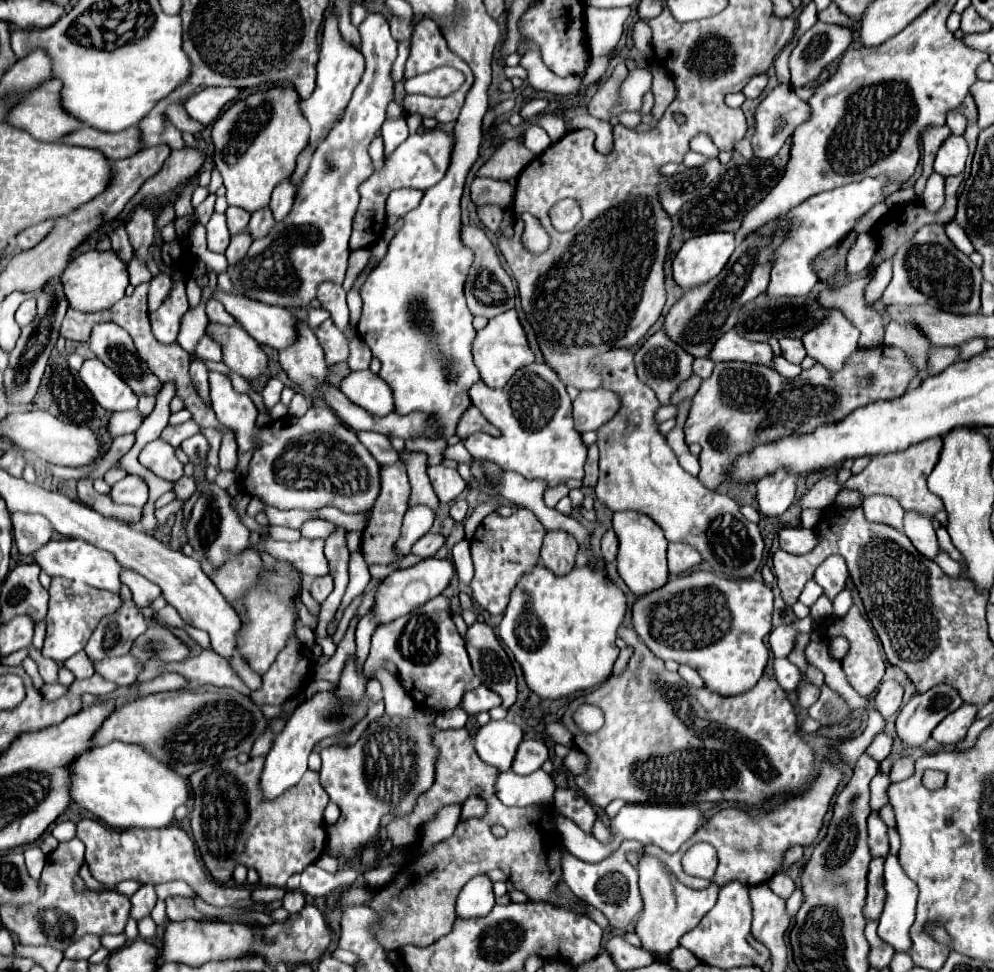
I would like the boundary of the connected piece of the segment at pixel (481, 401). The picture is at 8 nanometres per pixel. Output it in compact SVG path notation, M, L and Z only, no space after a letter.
M546 362L520 368L504 388L490 388L478 382L470 388L470 400L502 432L500 438L490 438L486 433L466 438L464 446L472 458L496 462L502 470L518 472L524 478L542 478L550 488L568 478L582 480L588 448L582 442L582 434L574 430L572 400L566 386Z

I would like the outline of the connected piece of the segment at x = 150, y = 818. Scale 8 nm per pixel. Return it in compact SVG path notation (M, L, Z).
M136 744L94 746L78 754L68 768L72 802L114 830L164 828L174 820L176 806L188 800L188 782Z

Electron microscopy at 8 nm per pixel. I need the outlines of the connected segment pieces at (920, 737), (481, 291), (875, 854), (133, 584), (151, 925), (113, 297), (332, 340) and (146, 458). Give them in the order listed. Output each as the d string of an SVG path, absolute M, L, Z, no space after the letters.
M938 684L924 694L916 694L898 712L896 732L906 746L922 746L934 726L938 726L950 712L962 706L962 698L948 684Z
M462 226L462 242L470 250L474 250L474 256L476 256L474 264L470 268L468 280L466 280L466 300L468 300L468 308L472 310L472 314L494 318L506 310L512 310L514 300L516 300L516 286L514 286L512 278L506 274L506 270L502 268L498 250L492 246L492 242L484 234L484 230L476 228L476 226Z
M870 814L868 818L868 848L872 858L886 858L888 856L888 836L886 824L878 818L878 814Z
M122 570L120 580L130 588L132 598L138 608L148 608L160 596L160 588L156 584L148 582L146 578L142 578L140 574L136 574L132 570Z
M146 916L146 918L142 918L138 922L138 930L140 930L140 936L142 938L150 938L150 936L156 934L156 922L150 916Z
M88 250L76 256L62 274L64 294L72 308L82 312L98 312L114 306L126 292L128 286L128 264L120 260L114 250Z
M330 318L320 328L316 328L314 334L324 350L328 364L338 364L338 362L348 360L348 338L344 336L344 332L340 332L334 326L334 322Z
M154 440L154 442L146 444L142 448L138 460L142 466L146 466L148 470L152 470L156 476L160 476L164 480L174 482L182 476L182 464L174 456L174 448L168 442Z

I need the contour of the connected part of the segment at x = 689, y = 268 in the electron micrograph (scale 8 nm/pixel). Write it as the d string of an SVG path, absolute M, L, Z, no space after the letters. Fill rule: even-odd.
M708 232L686 240L672 262L676 284L690 290L708 282L722 272L734 248L736 240L732 232Z

